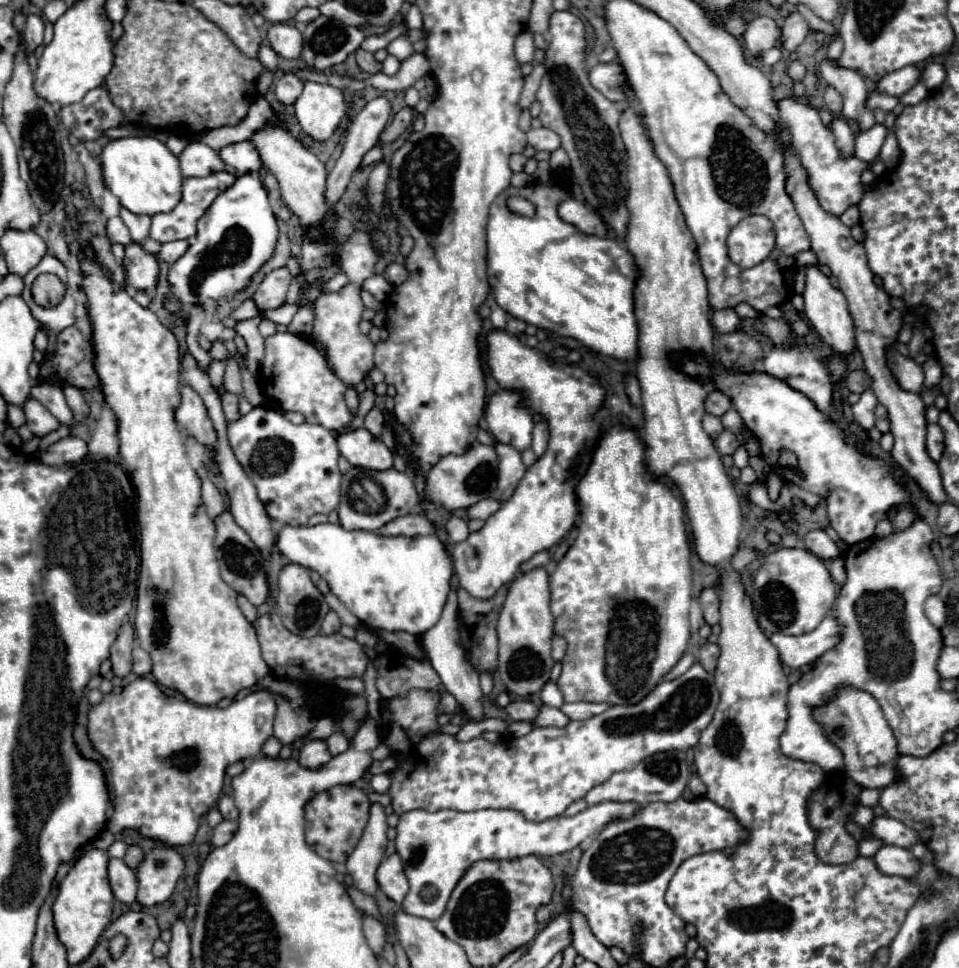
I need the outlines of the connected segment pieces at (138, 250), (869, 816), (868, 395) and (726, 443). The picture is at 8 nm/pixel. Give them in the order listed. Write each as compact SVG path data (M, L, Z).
M132 242L126 246L124 256L128 284L136 290L152 290L158 282L158 260L154 254L148 254L140 244Z
M856 806L856 810L854 810L854 822L864 826L864 828L870 828L870 820L874 820L872 808L868 808L868 806Z
M866 390L866 392L862 394L862 398L852 406L854 420L856 420L862 428L866 428L866 430L874 428L874 408L876 408L876 404L878 404L878 400L876 400L874 392L872 392L872 390Z
M724 430L718 440L716 440L716 448L720 450L720 454L734 454L734 450L738 448L738 438L734 436L734 432L730 430Z

